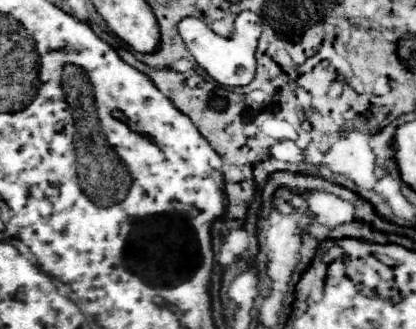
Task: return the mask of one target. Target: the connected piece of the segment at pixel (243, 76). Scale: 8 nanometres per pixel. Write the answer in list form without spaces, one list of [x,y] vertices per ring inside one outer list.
[[[196,17],[182,19],[182,25],[178,25],[178,33],[182,35],[186,47],[194,55],[194,59],[206,69],[206,73],[218,81],[220,85],[236,87],[236,85],[248,85],[254,79],[256,73],[256,45],[260,37],[262,25],[234,25],[232,37],[220,37],[212,29],[208,29],[204,21]]]

